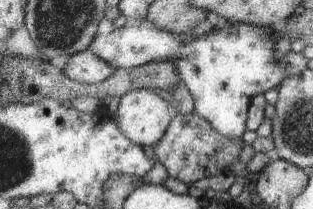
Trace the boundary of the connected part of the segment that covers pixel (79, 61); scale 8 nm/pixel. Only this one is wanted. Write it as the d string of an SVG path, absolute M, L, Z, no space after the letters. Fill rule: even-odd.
M86 49L72 55L62 72L75 81L88 84L104 82L116 69L99 57L94 51Z

